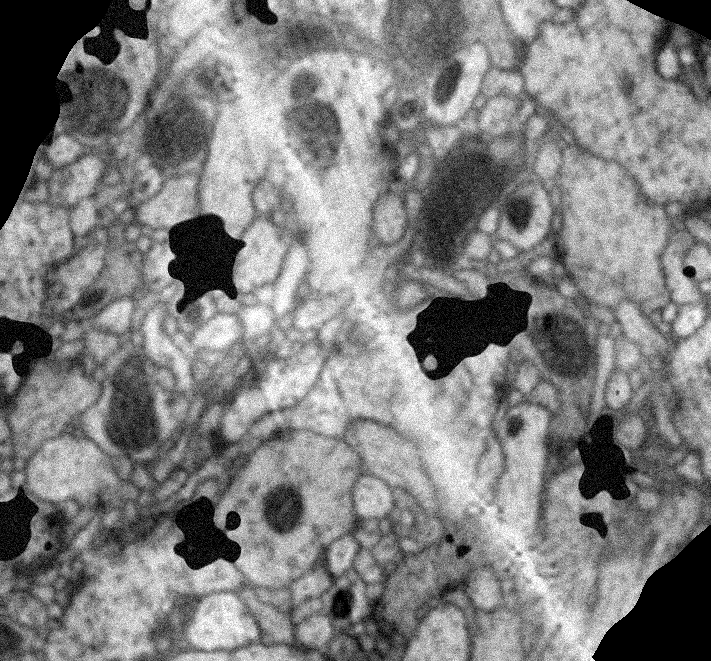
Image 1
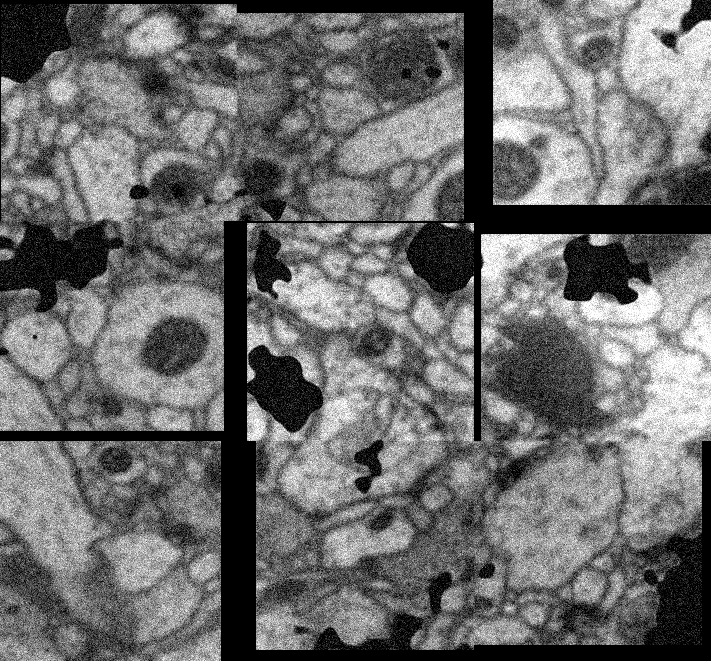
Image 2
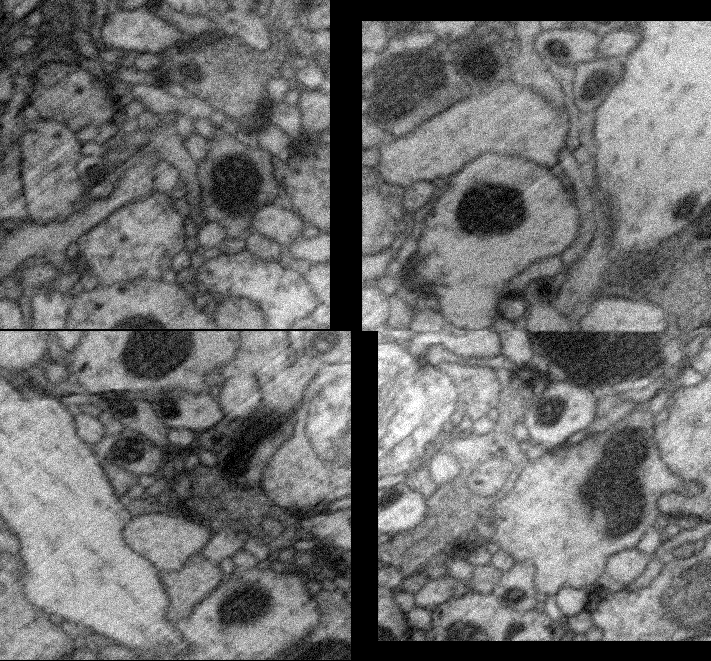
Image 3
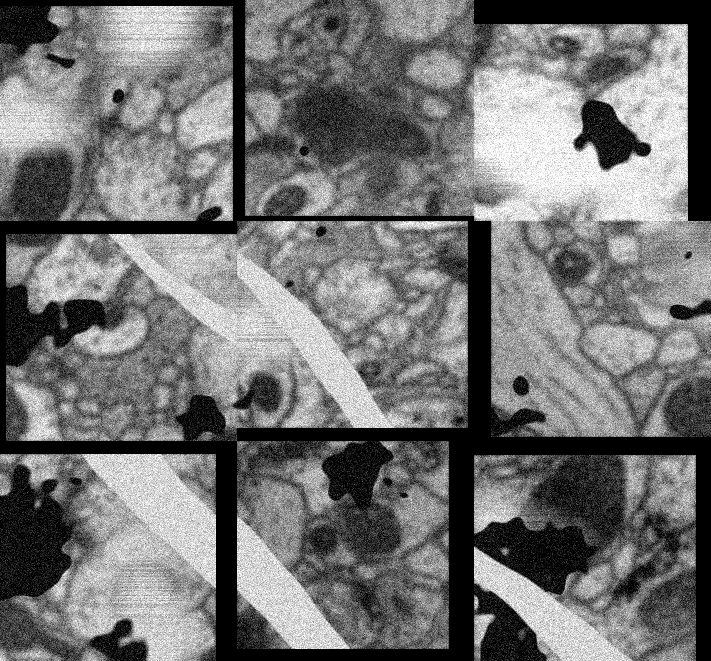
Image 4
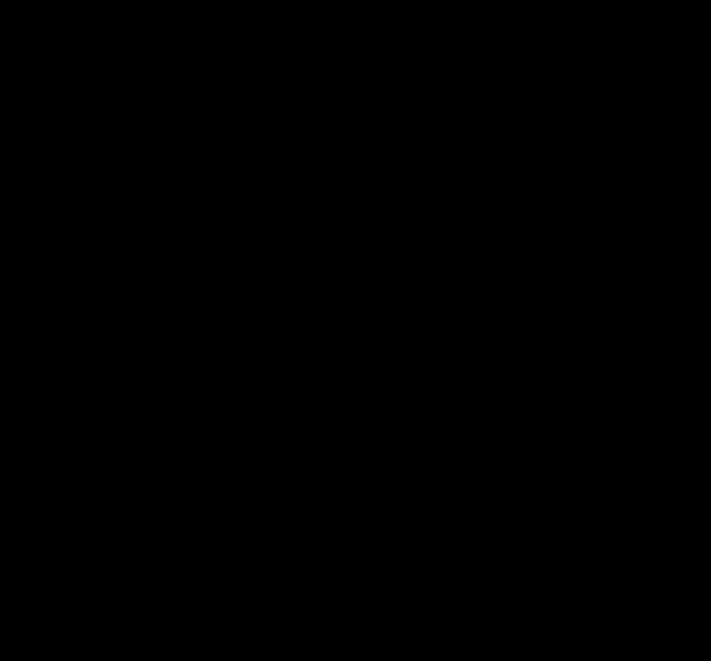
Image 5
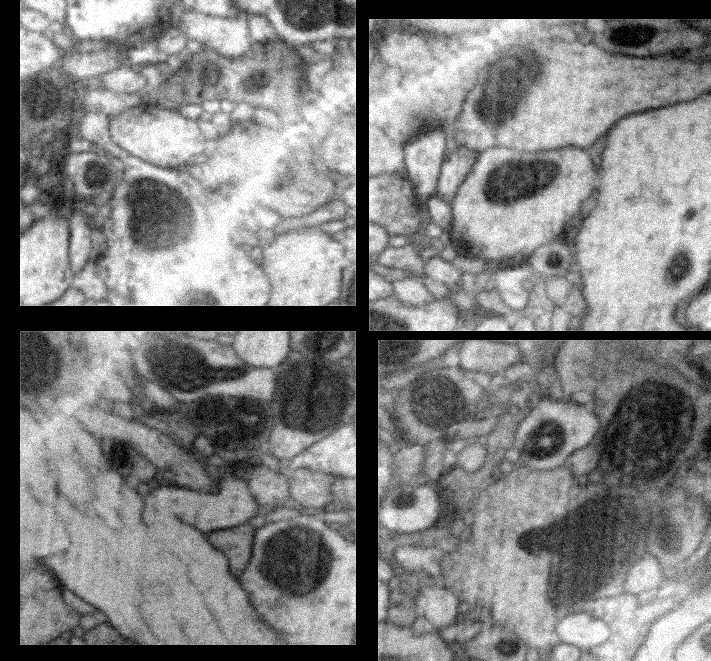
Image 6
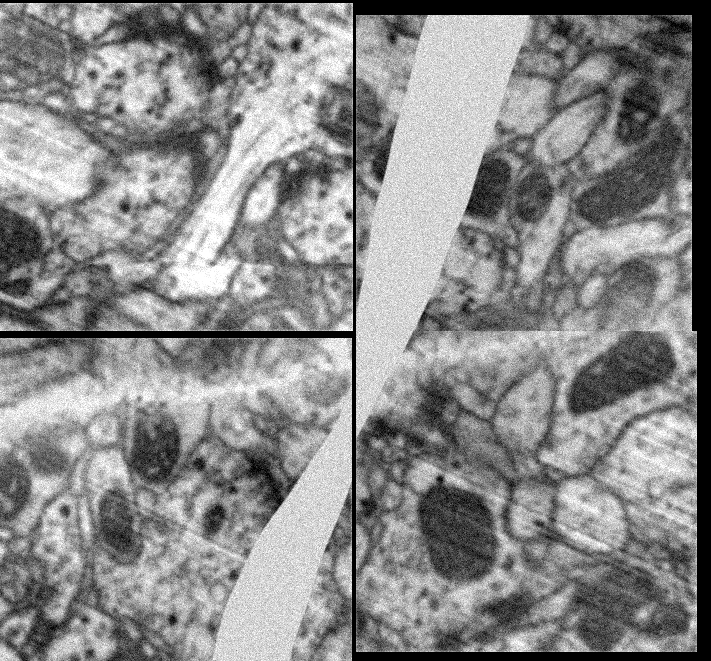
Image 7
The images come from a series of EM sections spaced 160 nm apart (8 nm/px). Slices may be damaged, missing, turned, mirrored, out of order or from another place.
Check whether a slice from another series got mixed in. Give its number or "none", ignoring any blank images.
7

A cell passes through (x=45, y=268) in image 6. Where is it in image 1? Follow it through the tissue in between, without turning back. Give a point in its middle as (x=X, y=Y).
(x=220, y=620)

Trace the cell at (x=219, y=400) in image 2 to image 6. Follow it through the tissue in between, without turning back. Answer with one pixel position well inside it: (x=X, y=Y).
(x=266, y=344)

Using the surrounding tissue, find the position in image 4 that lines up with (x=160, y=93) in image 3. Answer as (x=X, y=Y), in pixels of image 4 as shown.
(x=456, y=274)

